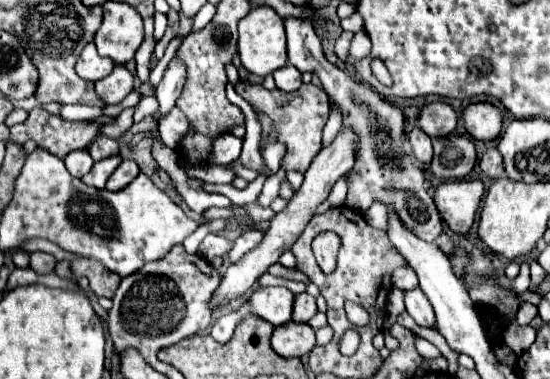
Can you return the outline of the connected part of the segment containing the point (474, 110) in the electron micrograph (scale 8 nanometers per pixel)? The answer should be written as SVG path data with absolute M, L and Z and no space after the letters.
M470 103L462 111L466 131L480 141L492 141L502 131L502 113L492 103Z

